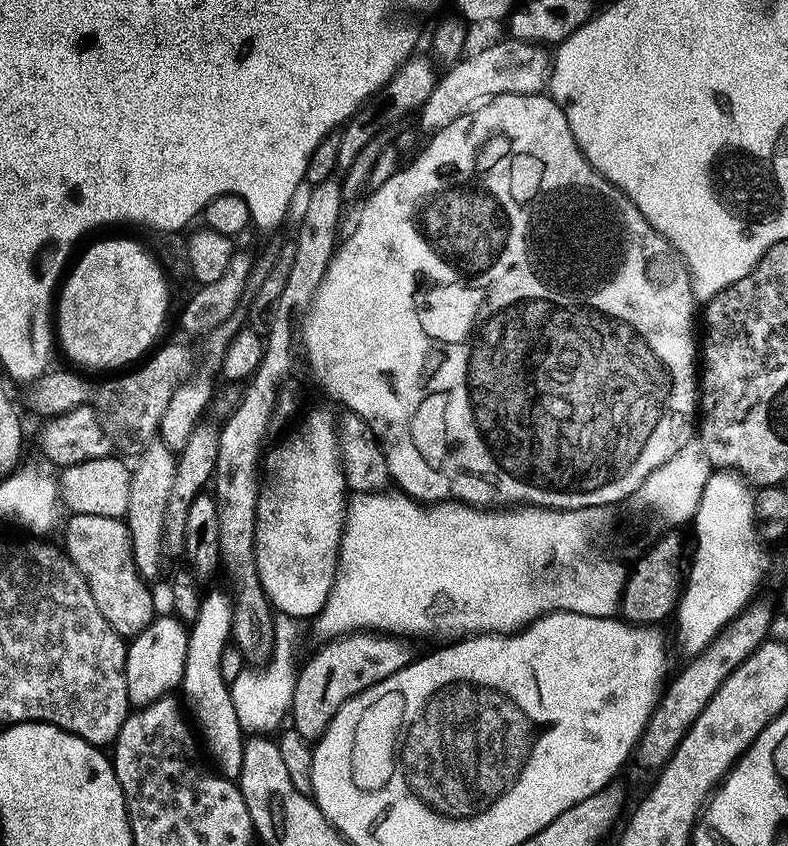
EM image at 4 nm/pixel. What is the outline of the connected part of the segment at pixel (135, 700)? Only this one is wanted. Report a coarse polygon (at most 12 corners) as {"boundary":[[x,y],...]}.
{"boundary":[[157,615],[128,644],[129,705],[181,687],[189,629]]}

